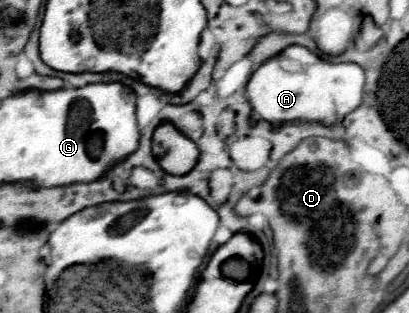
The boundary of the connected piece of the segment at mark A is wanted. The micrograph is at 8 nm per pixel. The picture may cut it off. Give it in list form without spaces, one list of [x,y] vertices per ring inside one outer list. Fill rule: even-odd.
[[[289,45],[263,61],[247,83],[247,99],[255,113],[269,123],[319,121],[331,125],[359,107],[365,71],[357,63],[331,63],[301,45]]]

